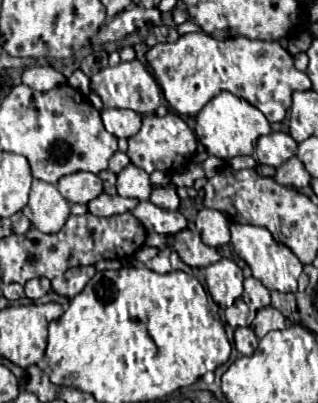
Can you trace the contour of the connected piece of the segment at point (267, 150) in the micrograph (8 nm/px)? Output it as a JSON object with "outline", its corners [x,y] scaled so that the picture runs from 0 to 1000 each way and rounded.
{"outline":[[[855,328],[843,337],[818,337],[792,392],[805,397],[805,407],[843,407],[843,412],[874,417],[912,387],[931,382],[931,362],[937,357],[912,342],[912,333],[887,333],[887,328],[862,333]]]}

